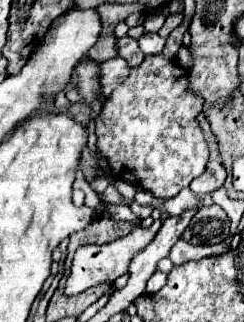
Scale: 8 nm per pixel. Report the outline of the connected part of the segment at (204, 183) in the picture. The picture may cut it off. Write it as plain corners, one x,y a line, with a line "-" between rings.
210,160
204,174
200,178
194,178
192,180
192,186
190,190
196,194
196,196
202,196
202,194
210,194
214,190
218,190
226,180
226,170
222,166
222,162
216,162
216,160

